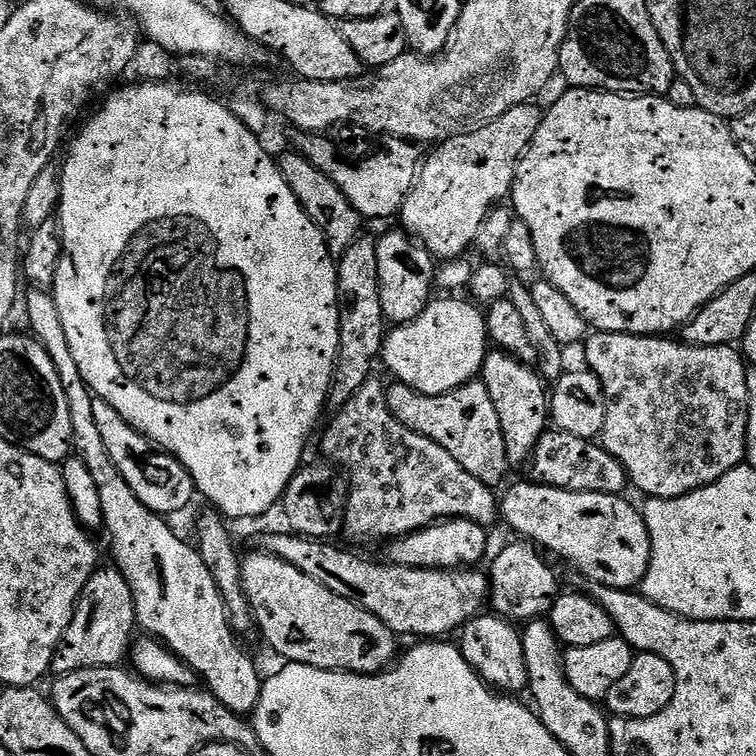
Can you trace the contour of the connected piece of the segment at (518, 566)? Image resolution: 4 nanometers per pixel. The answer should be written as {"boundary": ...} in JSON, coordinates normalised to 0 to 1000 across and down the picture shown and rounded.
{"boundary":[[[683,718],[688,720],[669,721],[651,741],[648,804],[668,820],[693,823],[729,811],[730,796],[741,787],[743,774],[734,754],[720,742],[721,731],[708,718]]]}

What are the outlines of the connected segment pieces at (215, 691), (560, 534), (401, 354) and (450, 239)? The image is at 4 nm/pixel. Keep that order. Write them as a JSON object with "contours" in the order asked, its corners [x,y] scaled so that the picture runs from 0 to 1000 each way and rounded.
{"contours":[[[[42,384],[38,388],[37,426],[46,448],[57,456],[77,489],[93,537],[93,587],[104,608],[114,611],[119,627],[124,627],[132,685],[136,697],[143,697],[152,750],[159,753],[177,786],[181,827],[242,874],[263,898],[266,894],[269,909],[294,929],[296,937],[313,944],[333,943],[344,922],[347,894],[339,890],[337,876],[312,848],[315,837],[302,819],[302,803],[291,790],[272,743],[267,743],[255,721],[253,725],[217,689],[221,687],[213,679],[201,677],[180,657],[167,632],[161,632],[151,616],[146,601],[140,601],[140,585],[135,585],[135,573],[124,554],[124,525],[103,489],[103,479],[98,479],[98,468],[93,468],[93,452],[87,452],[87,437],[82,437],[74,399],[62,385]]],[[[697,638],[683,640],[668,656],[659,661],[659,677],[680,702],[684,710],[708,717],[726,731],[737,730],[751,741],[758,741],[779,763],[779,769],[799,774],[800,778],[840,779],[851,767],[860,743],[860,706],[848,673],[829,667],[820,653],[803,651],[755,651],[742,646],[728,646],[721,640]]],[[[573,396],[548,421],[536,429],[525,429],[509,443],[505,459],[505,481],[524,496],[528,507],[537,509],[557,524],[589,524],[610,509],[628,503],[635,496],[635,487],[640,483],[640,474],[648,464],[648,446],[646,430],[639,411],[628,407],[628,401],[618,402],[614,397],[577,397]]],[[[709,135],[688,138],[684,143],[669,146],[664,156],[653,156],[653,161],[643,167],[611,180],[597,180],[578,194],[582,197],[567,212],[565,208],[560,213],[556,235],[530,272],[526,291],[528,295],[536,296],[530,298],[560,323],[573,340],[583,345],[612,340],[618,335],[614,332],[628,320],[630,312],[632,317],[636,311],[640,290],[646,287],[653,271],[673,263],[688,209],[704,192],[706,177],[712,177],[712,167],[720,159],[720,148],[712,139]]]]}

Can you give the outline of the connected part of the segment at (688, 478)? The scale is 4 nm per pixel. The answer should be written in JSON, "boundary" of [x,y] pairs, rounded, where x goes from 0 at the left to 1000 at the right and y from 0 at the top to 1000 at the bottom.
{"boundary":[[[790,439],[771,451],[772,476],[799,512],[804,546],[796,591],[817,606],[835,644],[857,659],[880,661],[939,643],[985,612],[989,601],[991,483],[970,456],[918,458],[892,447]]]}

